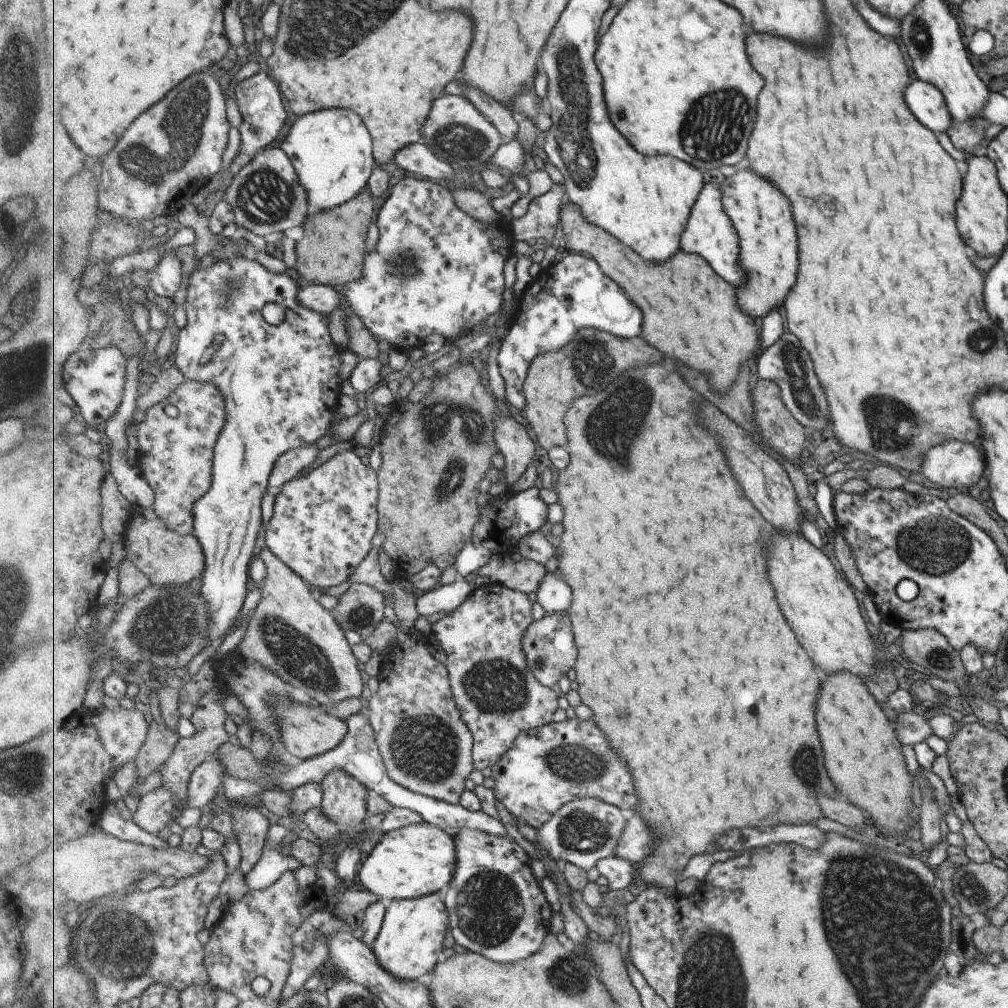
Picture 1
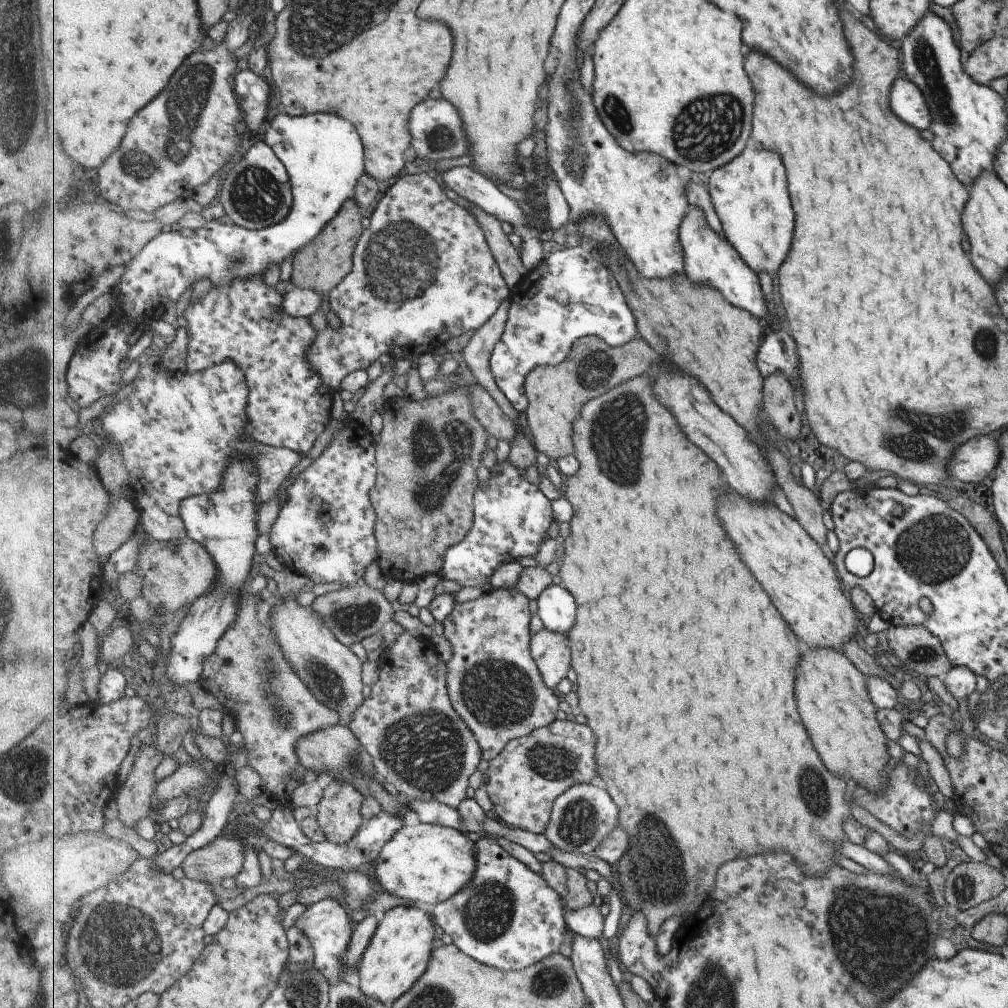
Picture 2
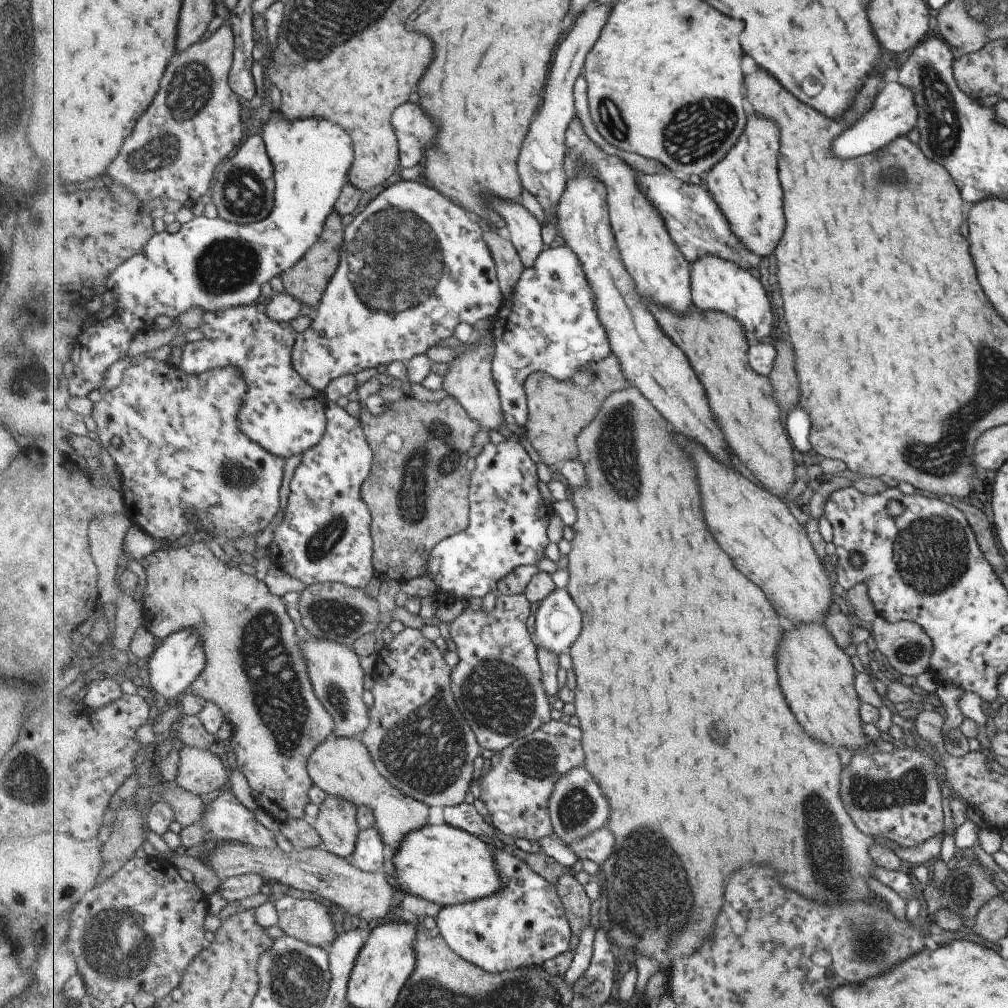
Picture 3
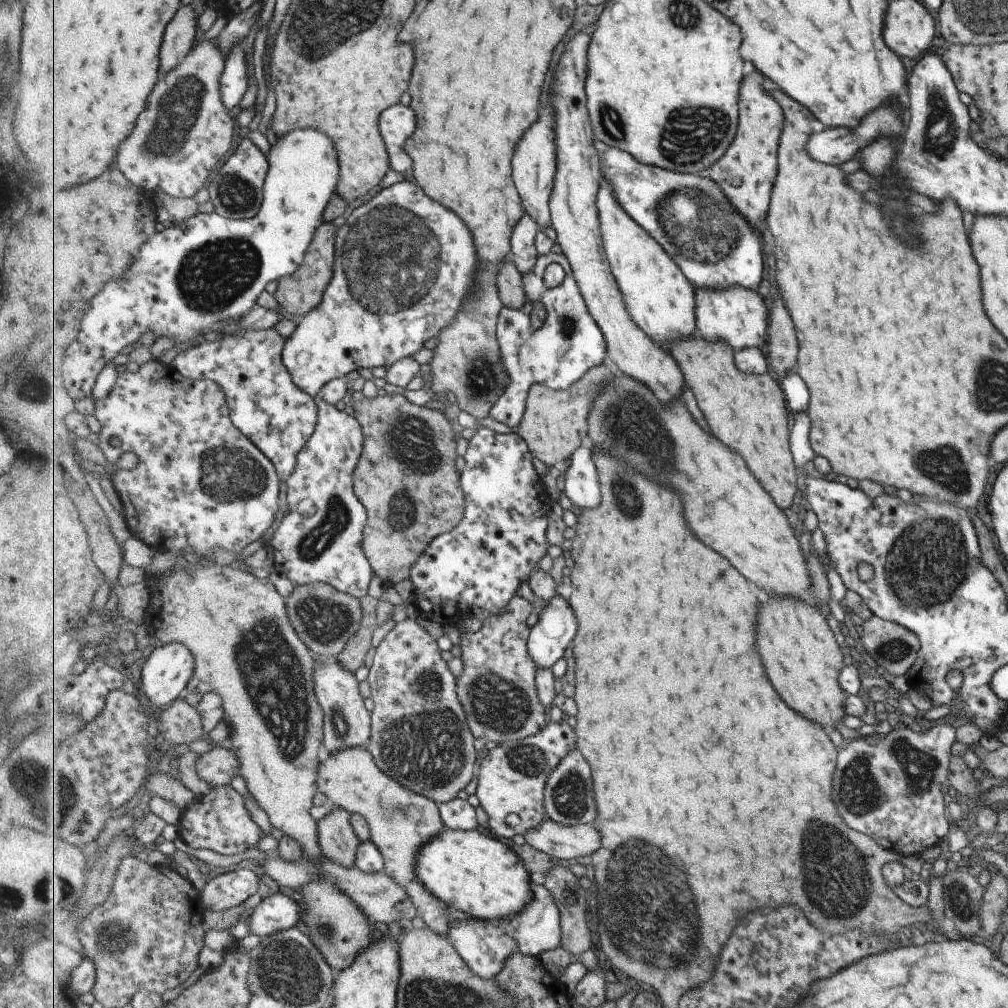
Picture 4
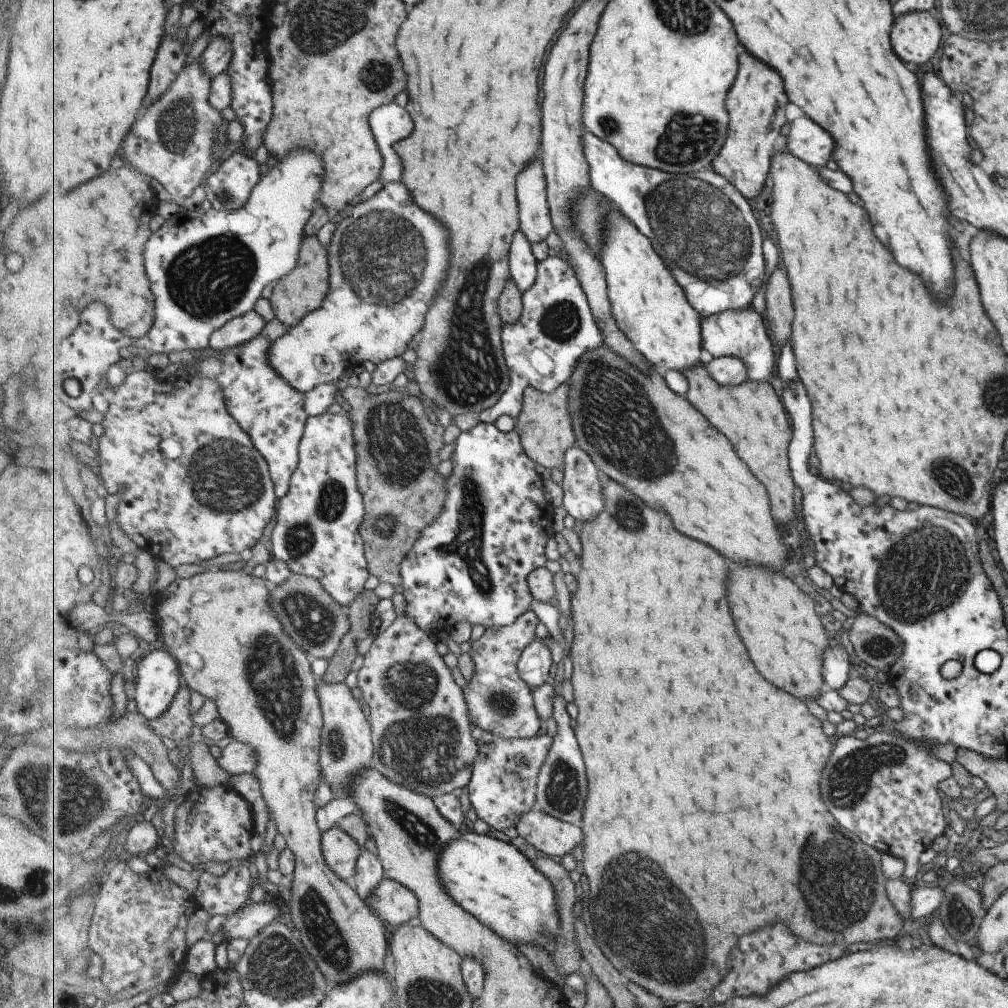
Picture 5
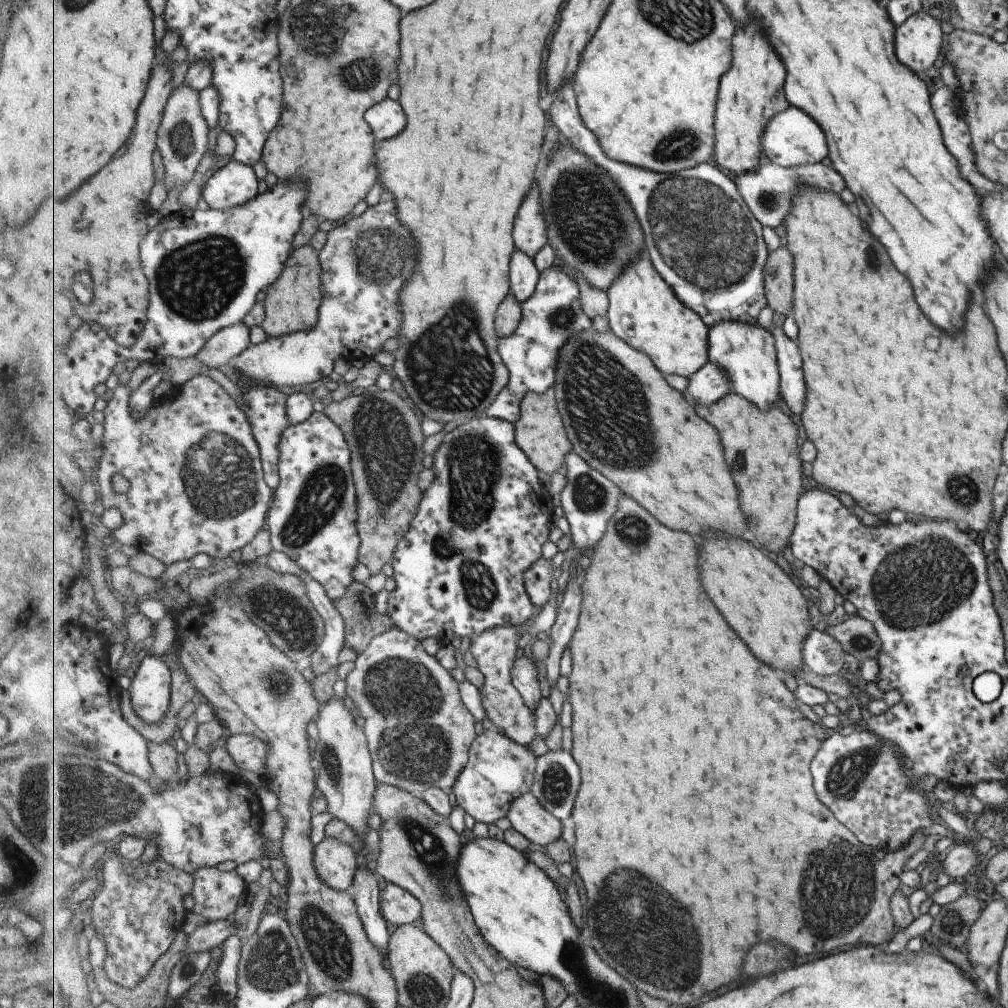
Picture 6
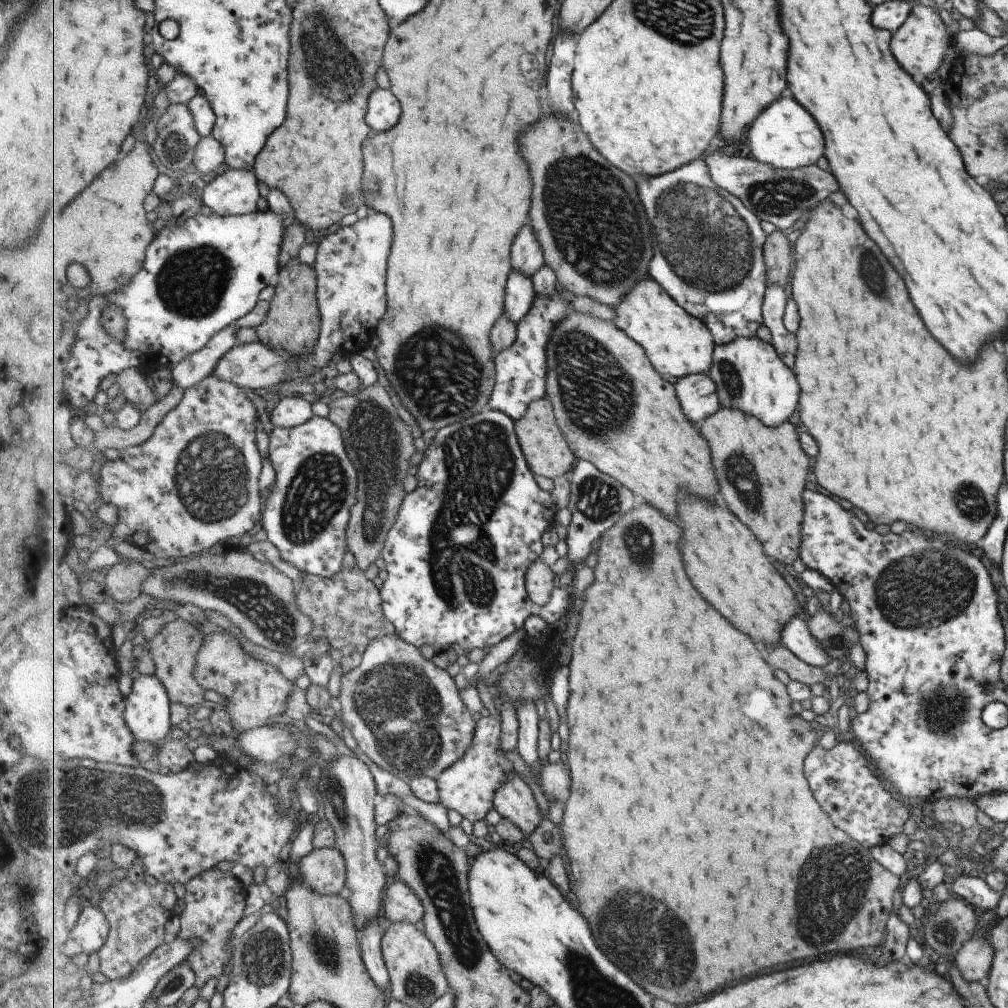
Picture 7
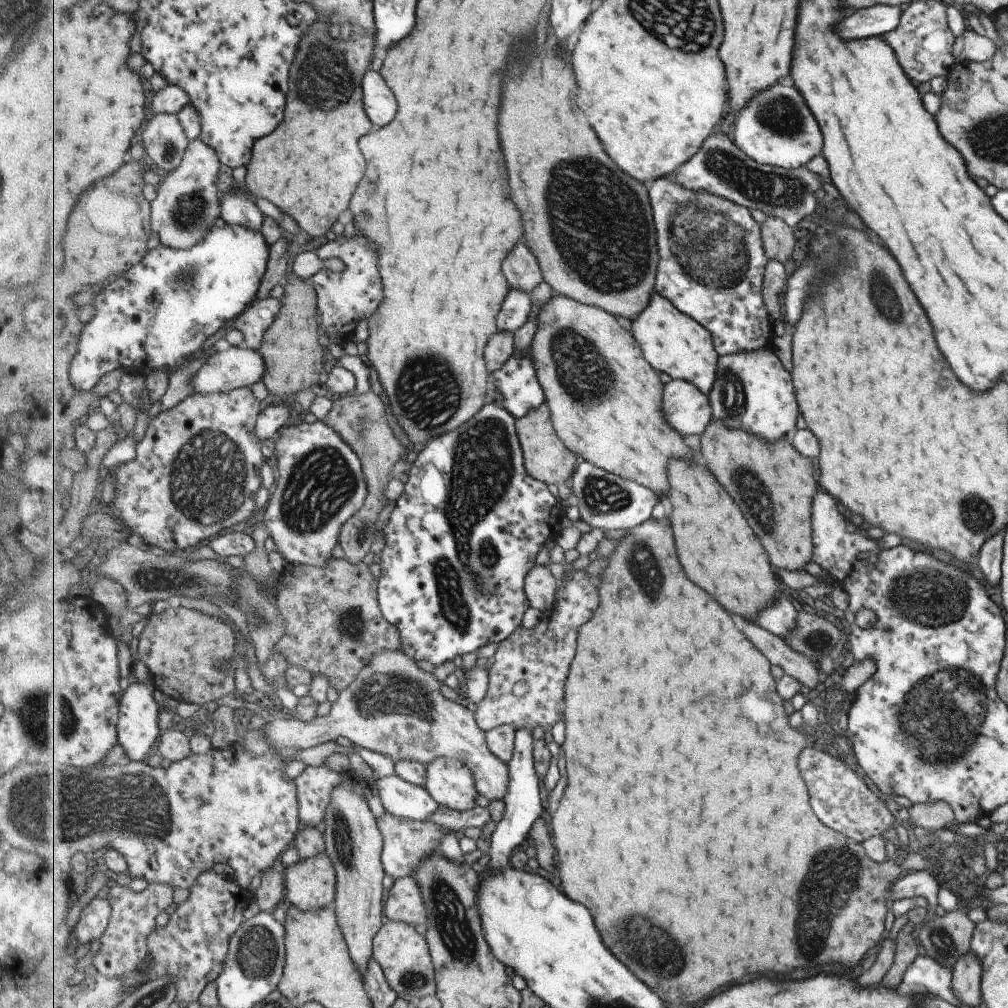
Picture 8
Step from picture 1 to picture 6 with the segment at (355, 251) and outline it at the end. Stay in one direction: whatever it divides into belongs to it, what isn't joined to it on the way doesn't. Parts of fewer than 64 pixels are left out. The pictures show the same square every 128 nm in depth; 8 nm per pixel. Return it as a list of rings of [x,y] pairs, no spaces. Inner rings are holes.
[[[311,243],[293,250],[282,276],[266,291],[266,320],[261,327],[269,337],[286,337],[317,326],[323,298],[322,274],[319,252]]]

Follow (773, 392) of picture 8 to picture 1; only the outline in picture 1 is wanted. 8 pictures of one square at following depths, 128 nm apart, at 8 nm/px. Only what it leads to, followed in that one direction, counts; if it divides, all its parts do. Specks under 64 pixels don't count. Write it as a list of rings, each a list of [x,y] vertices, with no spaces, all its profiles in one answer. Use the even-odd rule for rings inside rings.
[[[707,183],[699,194],[691,212],[686,230],[682,235],[681,250],[688,254],[698,255],[706,260],[714,270],[736,289],[748,286],[748,273],[740,263],[740,241],[734,223],[726,214],[722,204],[722,187]]]

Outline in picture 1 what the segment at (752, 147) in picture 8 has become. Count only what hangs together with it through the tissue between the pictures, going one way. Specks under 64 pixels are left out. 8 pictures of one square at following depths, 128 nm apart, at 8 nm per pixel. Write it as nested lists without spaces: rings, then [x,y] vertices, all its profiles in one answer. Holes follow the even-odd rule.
[[[918,79],[913,80],[905,86],[903,100],[917,122],[921,122],[931,132],[945,132],[950,129],[950,115],[935,86]]]

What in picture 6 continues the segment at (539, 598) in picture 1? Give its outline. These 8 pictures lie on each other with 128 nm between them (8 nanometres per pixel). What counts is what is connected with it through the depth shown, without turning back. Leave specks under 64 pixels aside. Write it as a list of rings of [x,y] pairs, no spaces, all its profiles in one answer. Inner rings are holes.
[[[523,654],[515,661],[513,670],[514,685],[523,694],[527,706],[535,711],[541,697],[541,688],[539,688],[539,676],[537,676],[537,666],[533,658],[528,658]]]

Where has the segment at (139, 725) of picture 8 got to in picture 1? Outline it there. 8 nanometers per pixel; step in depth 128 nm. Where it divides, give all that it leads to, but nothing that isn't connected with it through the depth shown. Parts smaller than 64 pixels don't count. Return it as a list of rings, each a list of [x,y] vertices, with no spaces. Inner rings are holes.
[[[252,255],[240,257],[238,260],[227,263],[217,262],[208,270],[198,269],[194,272],[187,286],[187,297],[185,310],[187,315],[187,324],[180,330],[179,341],[177,342],[177,350],[175,352],[175,366],[184,375],[185,379],[194,379],[195,381],[214,381],[219,388],[222,389],[226,399],[227,419],[226,426],[219,438],[216,446],[214,459],[214,483],[210,489],[210,493],[203,496],[198,502],[193,503],[193,534],[197,538],[197,542],[201,544],[204,554],[206,555],[206,572],[202,576],[203,585],[201,586],[203,601],[207,602],[207,609],[210,618],[210,642],[215,642],[217,638],[223,638],[229,635],[237,624],[237,618],[245,606],[245,598],[247,598],[247,578],[249,578],[249,569],[253,556],[255,556],[255,546],[257,546],[257,538],[263,526],[263,514],[261,514],[261,504],[263,504],[263,496],[267,492],[267,486],[271,474],[274,472],[275,464],[279,458],[283,457],[289,450],[304,448],[315,445],[325,434],[331,430],[331,426],[336,418],[339,406],[339,397],[341,394],[341,376],[342,359],[340,356],[339,346],[331,340],[329,334],[329,322],[327,316],[303,307],[301,303],[297,304],[298,294],[301,289],[296,288],[297,284],[285,272],[281,274],[273,274],[267,268],[263,268],[261,264],[257,264],[253,260]],[[277,302],[285,307],[286,313],[283,322],[277,326],[272,326],[269,322],[265,322],[265,318],[261,316],[261,310],[265,304]]]

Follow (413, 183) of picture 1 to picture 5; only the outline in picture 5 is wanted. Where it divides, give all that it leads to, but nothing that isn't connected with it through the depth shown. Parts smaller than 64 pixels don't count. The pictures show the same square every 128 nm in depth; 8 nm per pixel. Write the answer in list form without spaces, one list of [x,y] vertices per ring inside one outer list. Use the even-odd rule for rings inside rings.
[[[393,182],[389,186],[384,186],[377,194],[373,195],[363,202],[357,203],[350,210],[349,214],[338,223],[335,236],[329,245],[330,251],[330,293],[327,295],[323,306],[318,308],[313,313],[309,313],[297,326],[289,328],[288,331],[271,346],[271,366],[290,383],[291,386],[299,392],[306,393],[317,386],[327,384],[327,382],[340,382],[343,374],[348,370],[361,369],[363,362],[372,362],[375,365],[393,360],[395,357],[401,357],[407,352],[407,344],[412,339],[414,340],[419,334],[423,334],[423,328],[427,326],[427,308],[433,306],[433,294],[437,294],[437,290],[441,290],[441,284],[445,280],[445,274],[449,270],[449,232],[443,228],[443,224],[439,220],[435,220],[431,214],[427,214],[425,210],[417,208],[411,192],[407,190],[407,186],[403,182]]]

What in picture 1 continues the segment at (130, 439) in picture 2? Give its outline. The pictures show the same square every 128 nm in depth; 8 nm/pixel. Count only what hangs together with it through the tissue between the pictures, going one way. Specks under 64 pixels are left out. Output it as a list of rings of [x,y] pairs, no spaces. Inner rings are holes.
[[[186,379],[165,399],[147,410],[143,422],[136,424],[138,457],[134,462],[153,488],[156,499],[154,512],[170,530],[177,531],[179,535],[193,534],[193,503],[210,493],[213,486],[216,446],[226,426],[227,410],[222,389],[214,381]],[[315,445],[299,449],[289,450],[275,464],[274,472],[271,474],[269,486],[271,488],[282,488],[287,482],[293,481],[307,466],[311,466],[319,454]]]

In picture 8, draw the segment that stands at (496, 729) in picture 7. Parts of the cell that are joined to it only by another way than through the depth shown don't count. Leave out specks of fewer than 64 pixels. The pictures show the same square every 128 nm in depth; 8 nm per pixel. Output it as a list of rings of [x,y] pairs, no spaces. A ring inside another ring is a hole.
[[[581,569],[567,570],[563,577],[554,609],[542,615],[534,627],[515,630],[495,652],[487,696],[473,707],[483,732],[490,733],[500,726],[516,726],[516,730],[525,726],[552,728],[563,719],[566,680],[578,649],[580,629],[595,616],[601,604],[602,576],[592,577]],[[438,758],[426,766],[426,789],[441,806],[454,812],[469,811],[479,806],[475,804],[475,798],[481,795],[475,789],[471,766],[450,758]]]

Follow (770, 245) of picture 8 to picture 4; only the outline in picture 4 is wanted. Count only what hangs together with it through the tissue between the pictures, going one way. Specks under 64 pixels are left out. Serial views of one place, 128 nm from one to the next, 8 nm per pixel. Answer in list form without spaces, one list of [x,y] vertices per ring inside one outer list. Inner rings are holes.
[[[778,295],[773,304],[773,308],[770,310],[768,352],[773,372],[780,380],[787,374],[791,374],[791,370],[797,366],[799,342],[797,342],[793,318],[791,318],[783,298]]]

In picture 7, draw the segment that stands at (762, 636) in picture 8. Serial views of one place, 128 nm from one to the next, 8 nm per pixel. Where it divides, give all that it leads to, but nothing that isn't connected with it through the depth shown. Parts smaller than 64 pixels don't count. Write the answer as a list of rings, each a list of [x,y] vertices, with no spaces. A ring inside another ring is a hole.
[[[785,645],[769,646],[767,652],[769,652],[769,662],[785,671],[791,679],[801,681],[809,686],[822,684],[825,678],[823,669],[805,664],[797,654],[793,654]]]

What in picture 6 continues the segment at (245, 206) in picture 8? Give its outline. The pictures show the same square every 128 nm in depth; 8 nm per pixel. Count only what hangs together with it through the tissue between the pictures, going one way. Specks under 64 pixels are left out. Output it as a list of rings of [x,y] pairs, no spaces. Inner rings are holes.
[[[232,159],[208,179],[201,190],[201,197],[210,208],[219,210],[253,201],[259,196],[259,179],[252,167]]]

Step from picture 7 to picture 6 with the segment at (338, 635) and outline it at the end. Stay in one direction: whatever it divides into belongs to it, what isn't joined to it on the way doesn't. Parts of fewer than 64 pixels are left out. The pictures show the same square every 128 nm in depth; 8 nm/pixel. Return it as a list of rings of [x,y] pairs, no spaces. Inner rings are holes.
[[[355,581],[351,592],[334,604],[345,618],[345,647],[353,648],[359,654],[367,650],[375,637],[395,625],[389,614],[377,614],[375,594],[370,594],[366,583]]]

